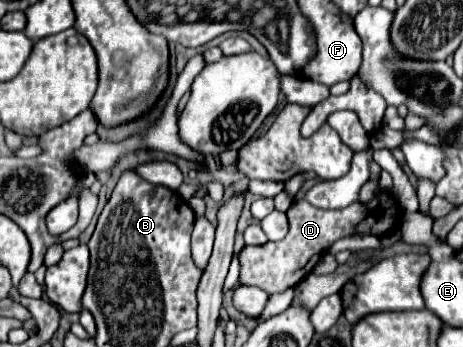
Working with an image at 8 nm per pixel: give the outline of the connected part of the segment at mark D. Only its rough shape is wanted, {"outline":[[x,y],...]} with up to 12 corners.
{"outline":[[391,194],[321,210],[295,200],[283,240],[243,246],[239,284],[285,292],[333,242],[381,238],[401,214]]}

